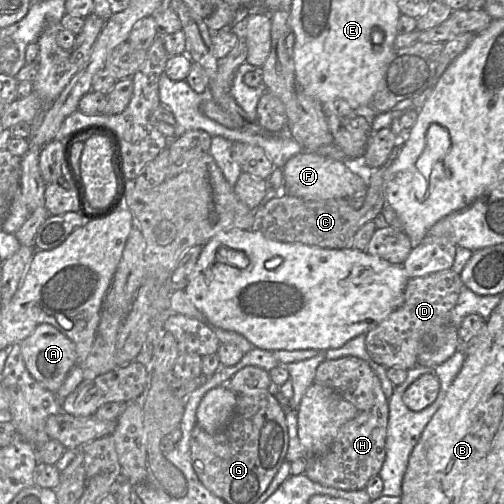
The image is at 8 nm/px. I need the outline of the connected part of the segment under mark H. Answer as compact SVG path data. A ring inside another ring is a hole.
M354 356L325 359L316 370L315 382L333 389L353 404L356 415L339 429L327 452L307 457L304 474L324 486L347 491L363 490L372 477L379 475L386 457L389 400L385 397L381 382L366 361Z

